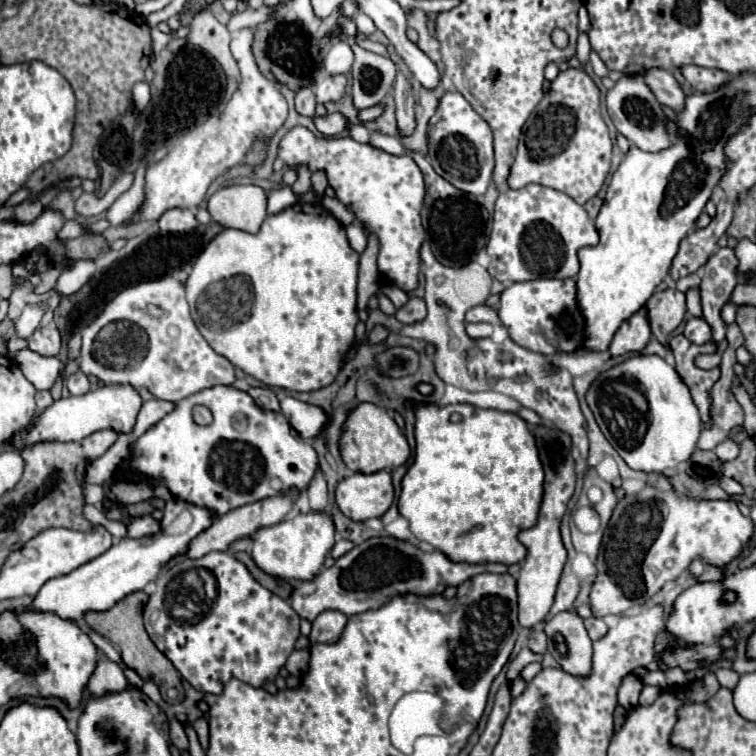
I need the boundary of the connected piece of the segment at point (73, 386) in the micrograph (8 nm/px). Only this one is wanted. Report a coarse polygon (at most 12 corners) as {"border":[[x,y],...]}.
{"border":[[83,372],[67,378],[73,396],[87,394],[91,384]]}

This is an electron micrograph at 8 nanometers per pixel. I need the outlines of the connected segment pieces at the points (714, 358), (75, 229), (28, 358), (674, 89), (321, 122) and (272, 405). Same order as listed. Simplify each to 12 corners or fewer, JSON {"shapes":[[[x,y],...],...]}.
{"shapes":[[[726,339],[711,355],[699,355],[695,365],[699,368],[715,368],[727,349]],[[76,220],[67,221],[58,233],[65,242],[83,234]],[[29,348],[15,354],[23,376],[37,390],[49,390],[61,368],[57,356]],[[651,68],[643,80],[661,104],[683,106],[685,94],[669,70]],[[339,112],[315,118],[321,134],[339,136],[347,118]],[[249,388],[249,394],[265,410],[279,410],[271,388]]]}

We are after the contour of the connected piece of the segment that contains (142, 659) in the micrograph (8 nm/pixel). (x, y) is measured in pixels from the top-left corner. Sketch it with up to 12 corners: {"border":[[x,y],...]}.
{"border":[[145,592],[85,622],[119,646],[123,662],[157,686],[179,690],[179,672],[143,626]]}

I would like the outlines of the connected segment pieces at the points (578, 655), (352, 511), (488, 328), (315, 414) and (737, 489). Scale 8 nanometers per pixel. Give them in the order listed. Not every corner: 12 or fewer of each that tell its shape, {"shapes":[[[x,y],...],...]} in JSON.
{"shapes":[[[577,610],[543,626],[547,650],[575,676],[591,672],[591,638]],[[387,470],[355,472],[337,484],[339,510],[381,518],[393,502]],[[487,322],[467,324],[467,334],[471,338],[487,338],[493,326]],[[293,396],[281,412],[303,438],[315,438],[327,416]],[[727,476],[719,478],[719,486],[727,494],[743,494],[743,486]]]}

